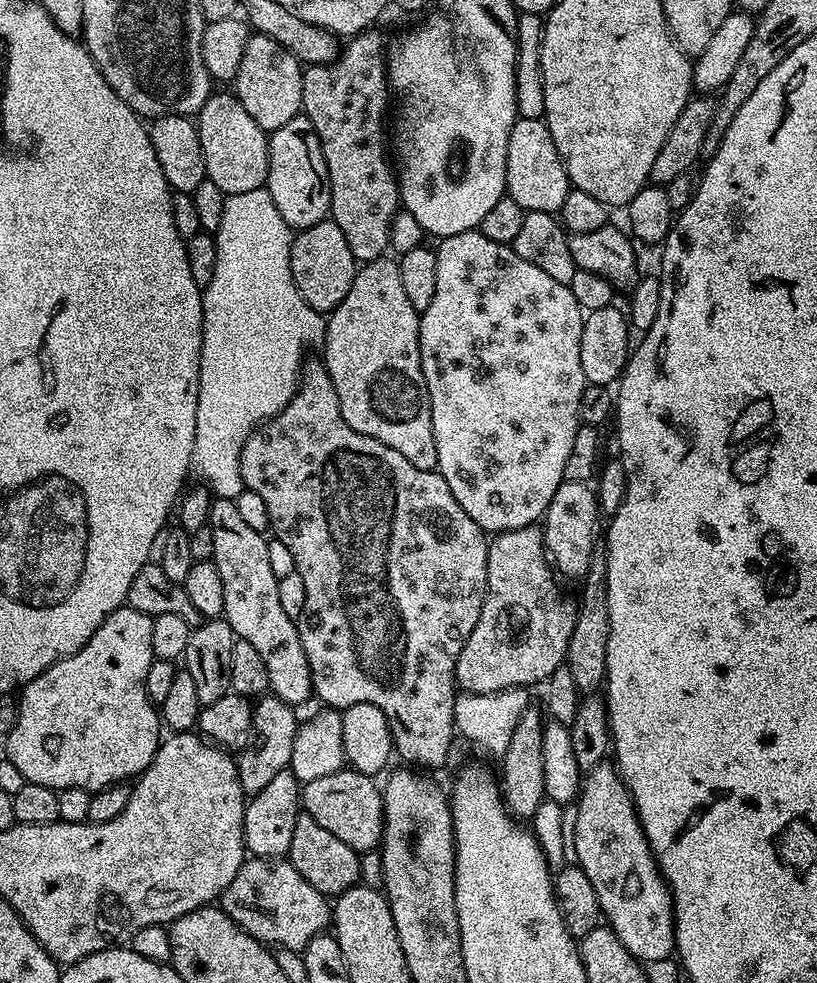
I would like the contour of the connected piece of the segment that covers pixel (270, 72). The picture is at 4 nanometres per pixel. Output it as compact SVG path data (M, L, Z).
M252 34L246 42L246 54L242 54L242 66L238 66L234 95L246 106L246 114L258 122L265 134L270 134L278 130L278 126L286 126L290 118L301 115L303 77L304 68L290 50L278 46L274 38Z

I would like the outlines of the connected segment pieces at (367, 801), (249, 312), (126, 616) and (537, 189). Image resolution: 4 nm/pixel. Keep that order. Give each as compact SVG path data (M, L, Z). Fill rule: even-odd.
M341 770L334 774L322 774L322 778L314 778L314 782L303 785L302 808L303 811L318 822L318 826L330 830L334 838L346 842L346 846L353 848L357 854L374 851L381 847L384 839L384 793L381 785L373 777L355 770Z
M267 187L227 197L222 222L214 235L218 262L214 262L214 278L210 278L210 286L202 292L204 333L200 347L200 389L192 463L195 475L197 472L205 480L201 481L213 497L235 498L246 490L240 469L240 455L246 438L292 401L300 383L304 348L310 347L315 340L316 343L323 341L326 320L304 303L294 282L290 270L294 229L282 214L278 214L278 206L274 206L274 198L270 198Z
M127 606L114 610L114 614L110 614L106 618L106 622L102 622L102 626L98 626L98 630L94 630L94 634L86 642L86 646L82 646L82 650L62 658L57 664L50 665L46 671L38 674L38 678L34 678L29 684L24 685L18 696L20 706L18 722L14 722L14 726L8 731L8 735L3 741L3 744L5 743L3 755L10 762L14 762L14 766L18 766L18 771L22 773L24 781L38 786L50 786L57 790L62 788L84 788L87 792L94 793L101 792L103 788L110 788L113 784L131 781L147 770L162 743L162 735L160 736L162 717L157 705L153 704L151 698L146 694L146 674L150 671L154 659L150 646L151 629L151 616Z
M518 118L514 122L514 126L510 130L510 142L506 146L506 195L514 202L518 202L518 206L522 206L525 212L550 212L553 214L559 213L562 202L566 202L566 194L570 185L568 175L564 169L562 158L558 154L558 146L554 146L554 138L550 134L547 124L543 120L535 120L534 118Z

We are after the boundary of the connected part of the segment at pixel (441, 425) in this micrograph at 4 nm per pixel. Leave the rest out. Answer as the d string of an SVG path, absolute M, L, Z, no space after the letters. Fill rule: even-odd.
M479 230L444 237L442 248L435 253L436 261L438 262L438 282L434 289L434 299L430 301L430 306L426 306L426 310L420 317L420 365L422 366L422 374L426 378L426 386L430 394L430 410L432 411L432 425L434 426L434 446L438 446L436 468L440 473L440 477L446 482L446 486L450 486L450 494L454 494L454 498L458 498L458 506L462 506L462 510L466 510L466 514L470 514L470 518L485 534L533 527L550 506L550 498L554 498L554 490L558 490L558 486L565 481L564 467L566 466L566 458L570 455L570 446L574 442L574 434L582 423L580 418L580 399L582 398L586 381L582 374L582 354L580 351L582 350L582 326L584 325L586 313L583 308L578 306L578 298L574 298L569 285L562 282L554 282L554 278L550 278L550 274L545 274L543 270L538 270L538 266L533 266L531 262L525 262L522 258L518 258L518 254L512 247L507 244L490 242L490 238L483 236Z

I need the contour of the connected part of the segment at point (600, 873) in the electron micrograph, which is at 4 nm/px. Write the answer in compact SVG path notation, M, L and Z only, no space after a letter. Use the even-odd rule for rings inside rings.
M611 763L598 764L583 773L575 808L576 821L570 824L570 848L574 856L576 852L575 863L594 885L607 927L618 934L622 946L637 960L669 959L676 947L672 891L656 864L624 779Z

